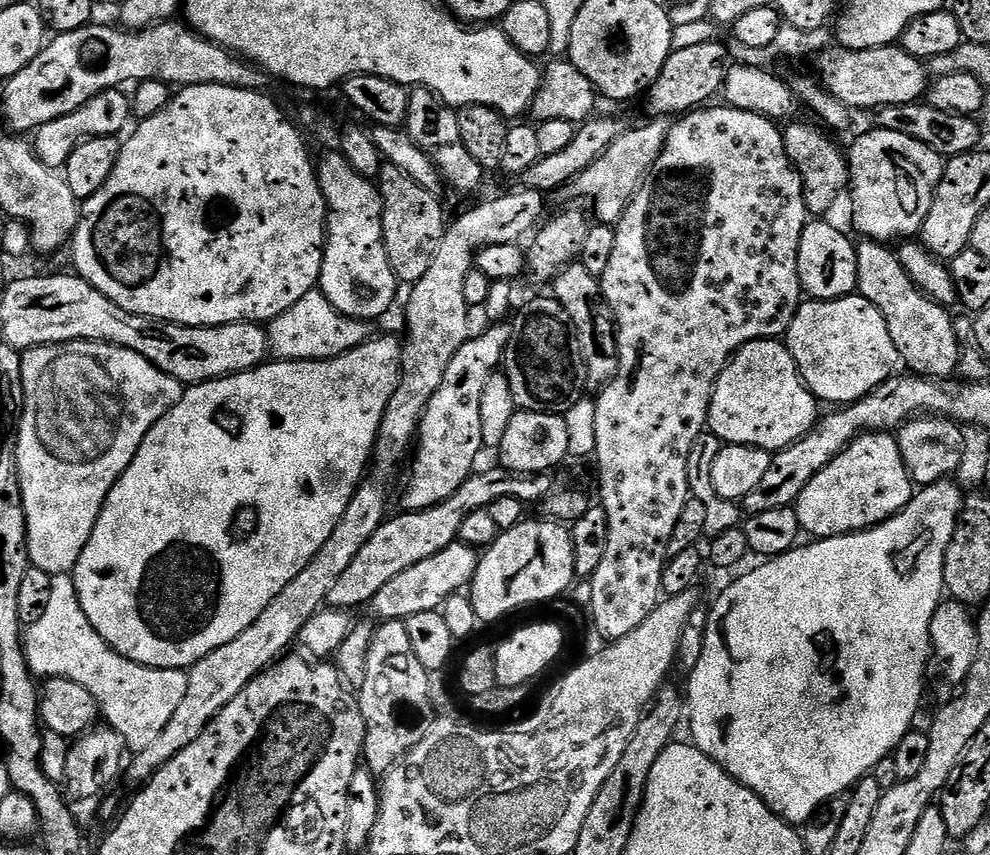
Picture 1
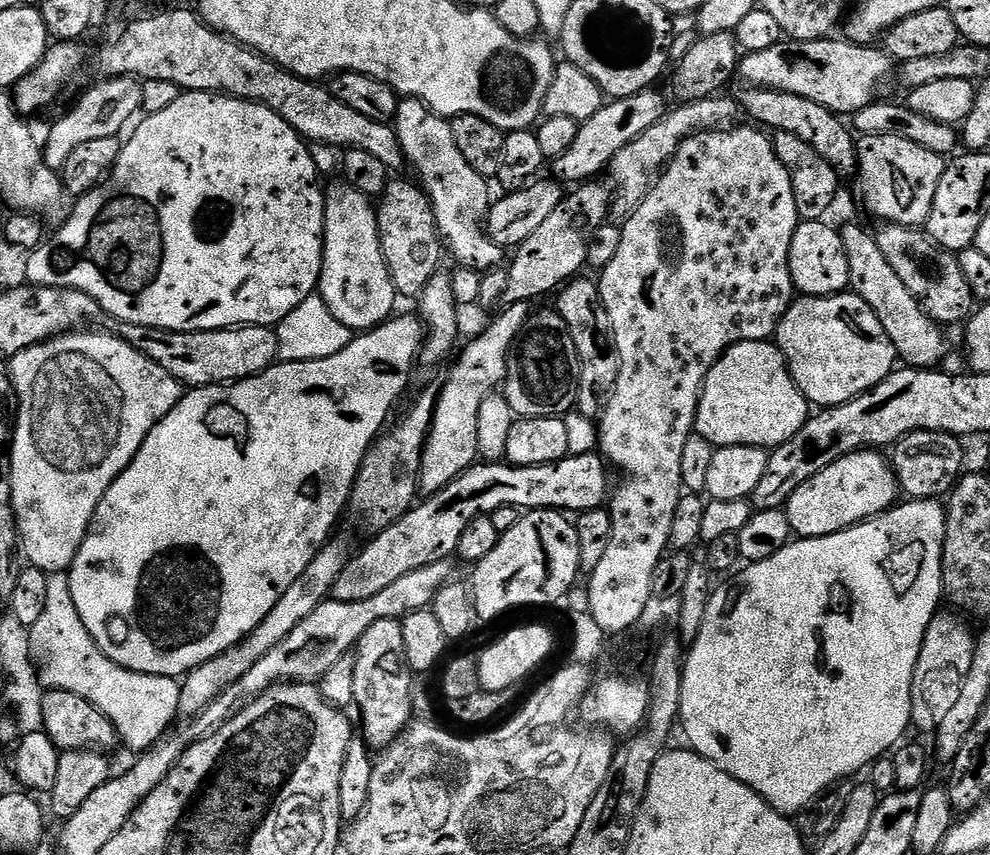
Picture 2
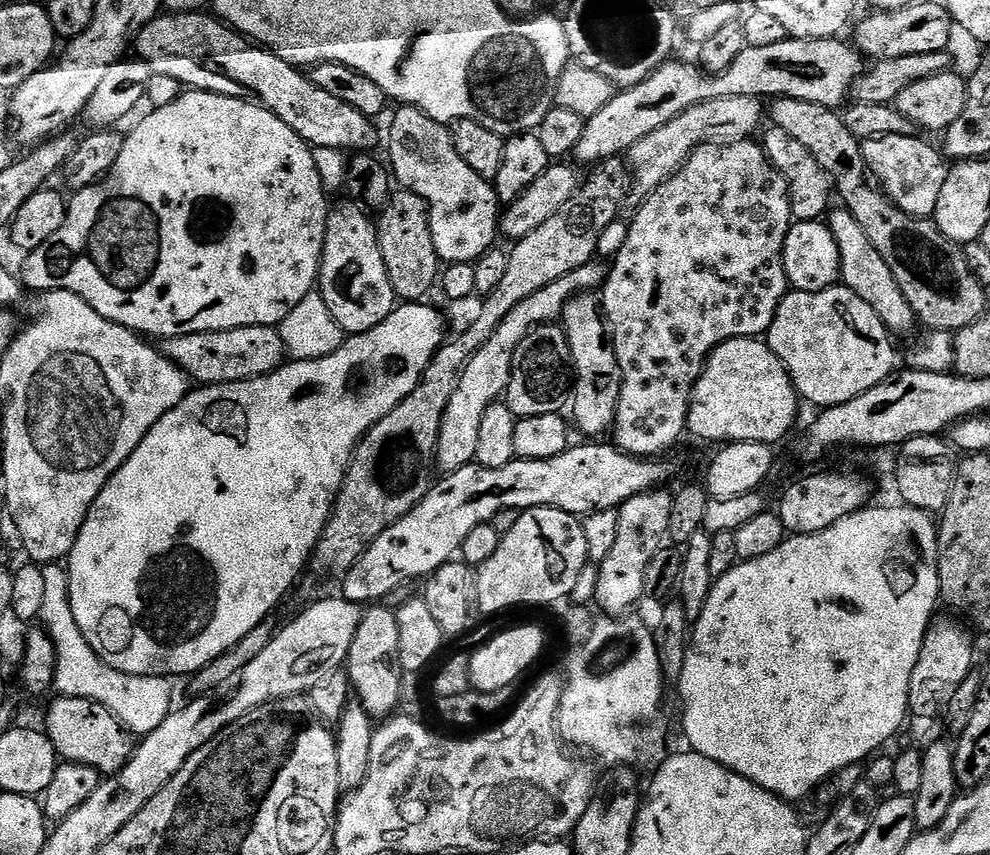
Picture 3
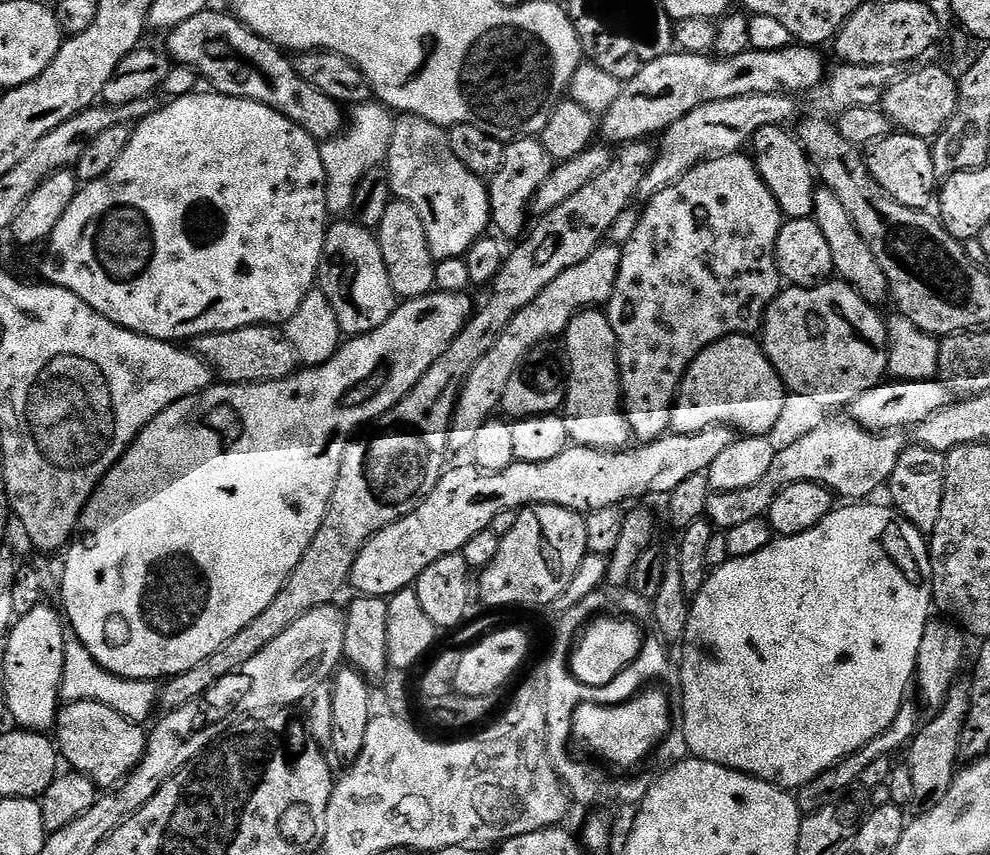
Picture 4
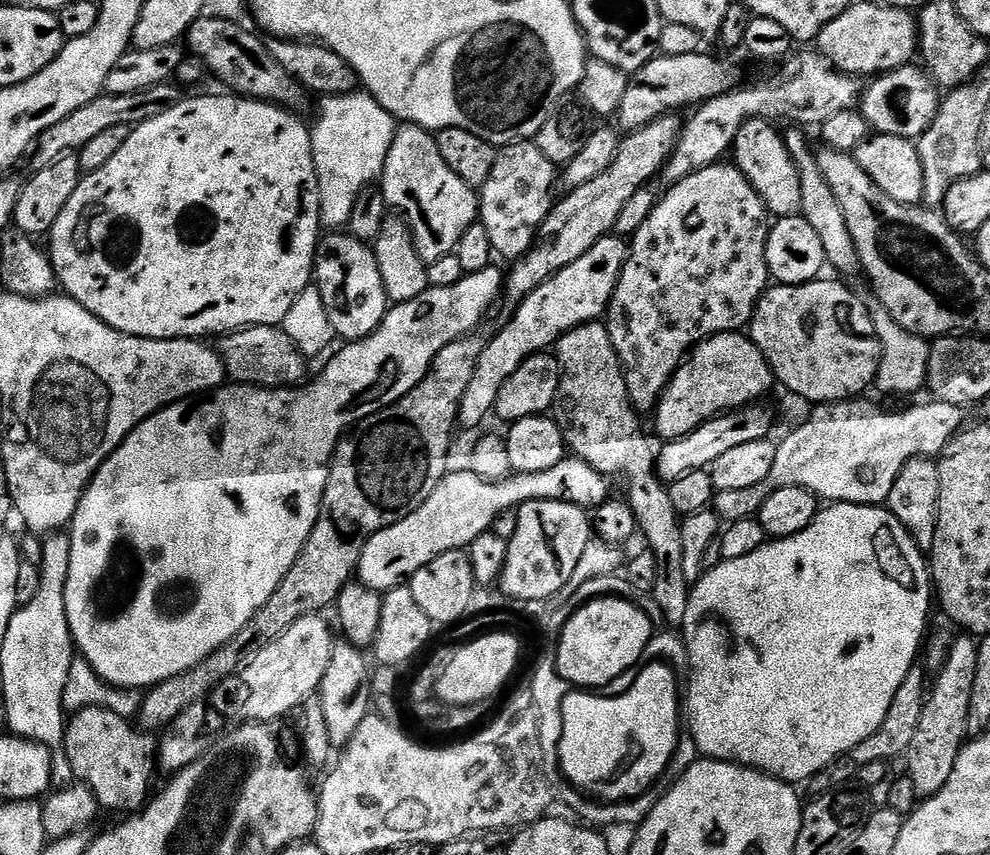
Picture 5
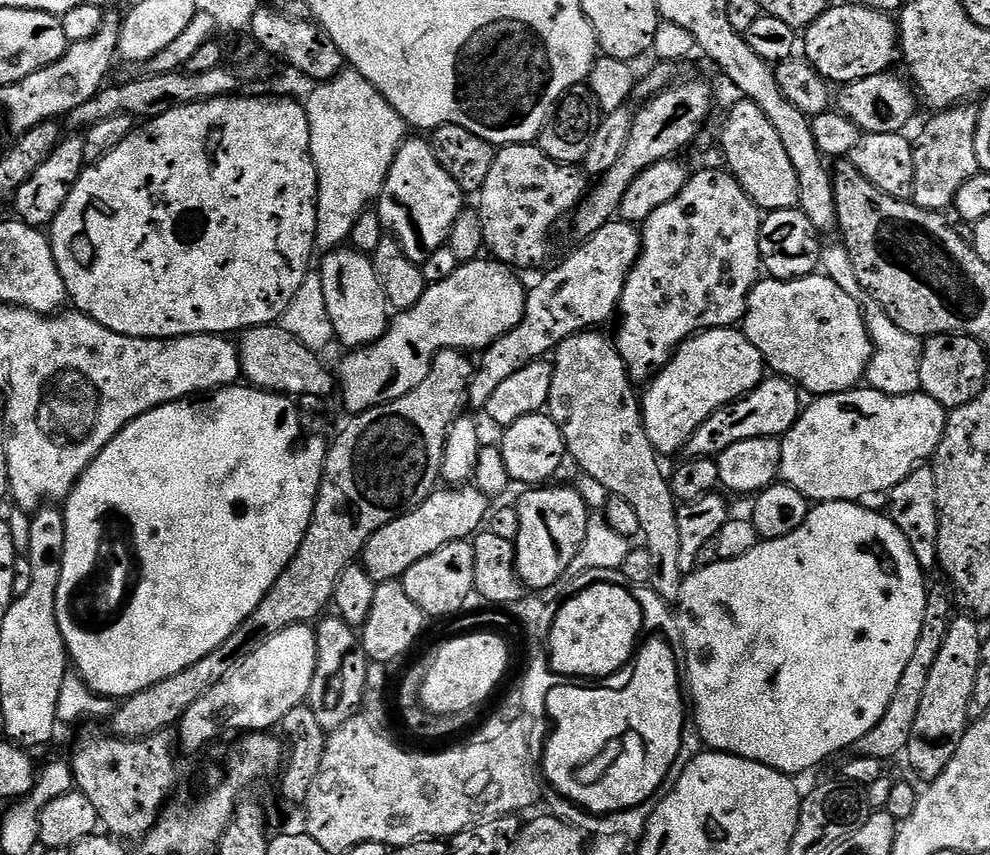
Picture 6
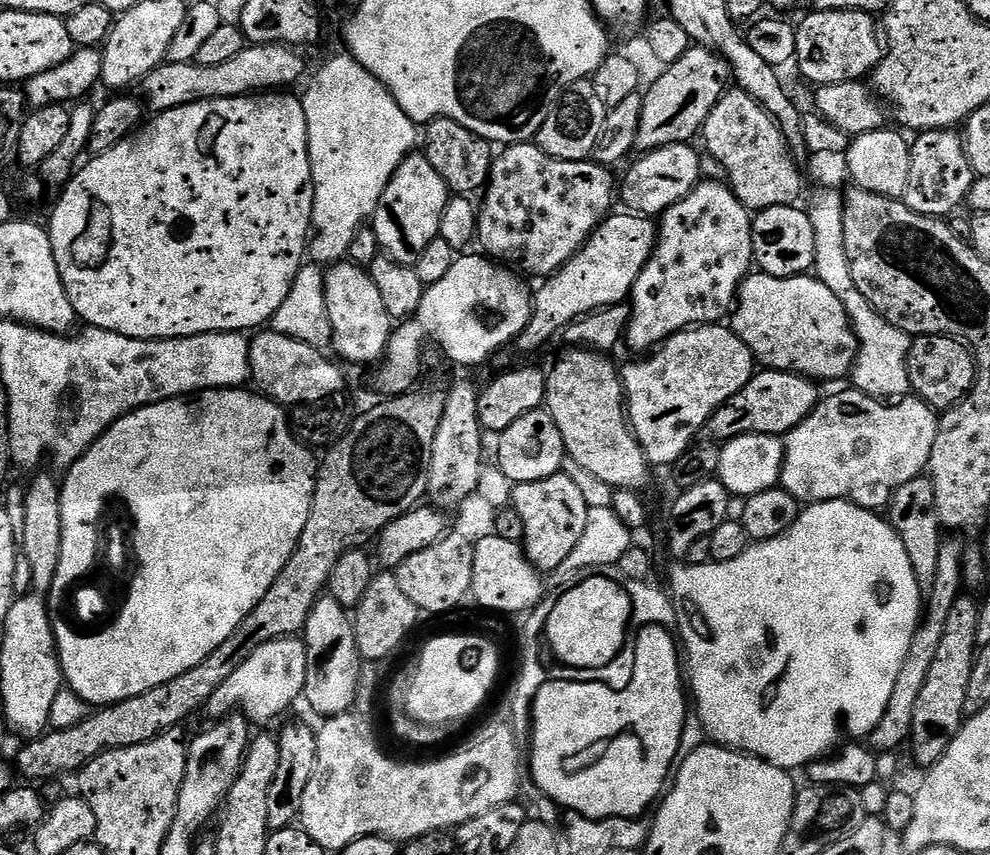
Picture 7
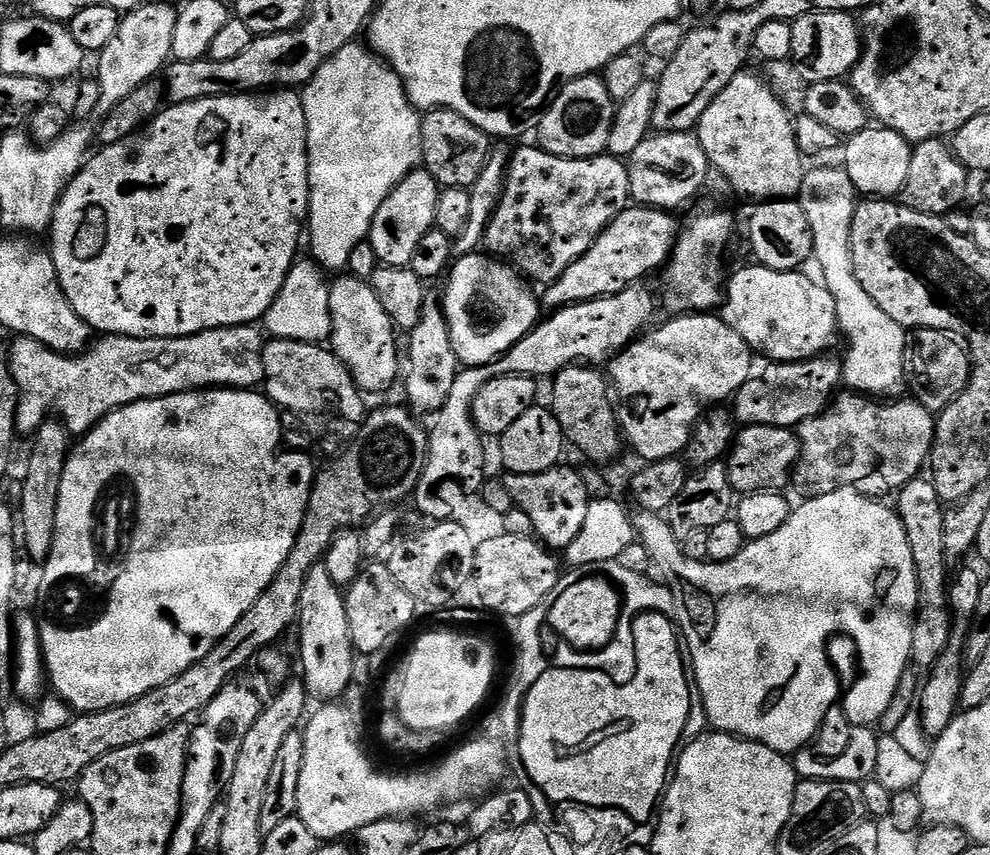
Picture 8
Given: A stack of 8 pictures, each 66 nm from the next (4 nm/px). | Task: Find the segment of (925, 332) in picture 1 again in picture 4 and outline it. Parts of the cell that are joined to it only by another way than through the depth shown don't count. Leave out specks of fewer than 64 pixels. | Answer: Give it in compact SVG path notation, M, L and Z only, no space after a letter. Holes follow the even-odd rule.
M823 186L817 187L814 193L812 216L816 225L822 230L822 234L826 234L826 242L830 242L830 254L835 275L843 283L849 284L868 304L880 306L883 300L887 301L890 293L886 278L882 274L882 268L878 266L878 262L870 254L866 242L852 225L850 214L846 214L846 206L842 206L842 202L839 200L838 194L834 194L834 190Z

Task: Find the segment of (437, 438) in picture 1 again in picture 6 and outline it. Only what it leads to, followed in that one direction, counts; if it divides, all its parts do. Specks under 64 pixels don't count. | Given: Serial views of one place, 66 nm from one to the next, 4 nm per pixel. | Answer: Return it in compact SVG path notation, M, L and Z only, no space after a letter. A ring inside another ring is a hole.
M622 219L611 220L598 234L587 237L581 248L576 248L557 268L552 268L527 293L524 317L514 330L499 336L475 365L472 381L468 384L467 403L480 410L487 409L494 390L514 370L526 366L531 360L543 360L561 344L579 332L599 329L608 319L617 315L622 290L626 286L629 270L640 256L641 229Z

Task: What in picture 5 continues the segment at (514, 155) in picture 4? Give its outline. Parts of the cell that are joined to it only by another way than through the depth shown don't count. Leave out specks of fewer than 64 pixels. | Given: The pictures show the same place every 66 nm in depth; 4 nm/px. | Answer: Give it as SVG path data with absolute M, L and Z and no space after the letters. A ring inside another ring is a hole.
M535 142L506 144L497 151L494 170L490 170L490 178L486 178L486 182L478 190L480 197L478 220L484 224L486 233L489 234L490 246L497 257L505 256L508 262L515 262L532 249L538 230L542 222L546 222L552 209L554 203L552 191L555 190L556 184L558 188L558 166L550 162L550 158L542 154L542 150L538 150Z

